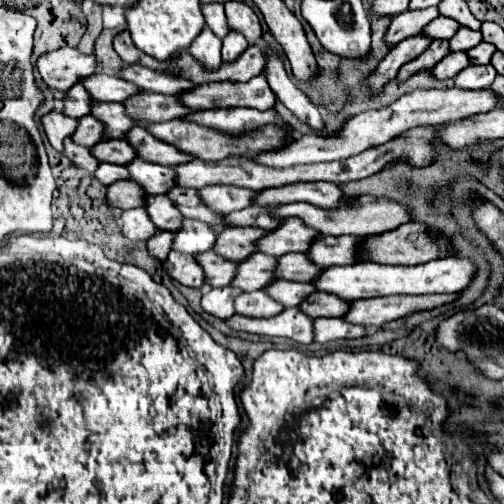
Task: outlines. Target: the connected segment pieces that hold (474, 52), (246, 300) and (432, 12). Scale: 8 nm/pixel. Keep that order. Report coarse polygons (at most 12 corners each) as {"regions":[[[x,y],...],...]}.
{"regions":[[[479,43],[467,51],[473,65],[487,65],[495,47]],[[265,291],[241,293],[235,311],[245,317],[275,317],[283,305]],[[435,5],[407,9],[391,19],[385,39],[391,45],[421,33],[439,17]]]}

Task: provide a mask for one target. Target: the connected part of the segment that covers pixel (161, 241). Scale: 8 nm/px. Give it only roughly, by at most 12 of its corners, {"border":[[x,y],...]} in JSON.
{"border":[[159,231],[147,241],[147,251],[159,261],[167,259],[171,231]]}

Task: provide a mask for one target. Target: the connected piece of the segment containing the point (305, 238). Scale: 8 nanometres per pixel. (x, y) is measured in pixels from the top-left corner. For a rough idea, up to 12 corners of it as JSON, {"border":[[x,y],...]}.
{"border":[[283,219],[259,241],[259,251],[279,257],[307,251],[317,231],[301,219]]}

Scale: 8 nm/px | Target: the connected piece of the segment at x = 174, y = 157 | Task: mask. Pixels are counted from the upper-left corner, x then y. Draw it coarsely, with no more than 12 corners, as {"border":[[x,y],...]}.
{"border":[[133,127],[131,147],[139,159],[175,165],[191,159],[173,145]]}

